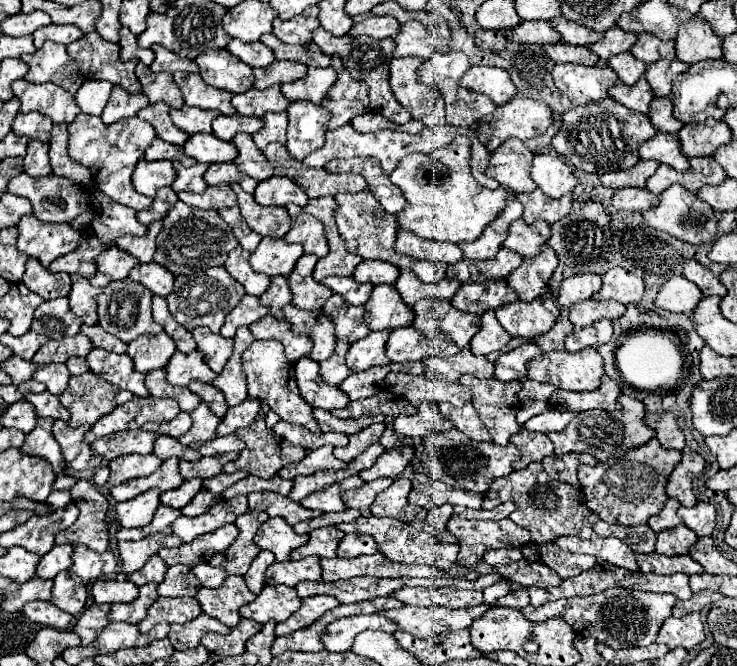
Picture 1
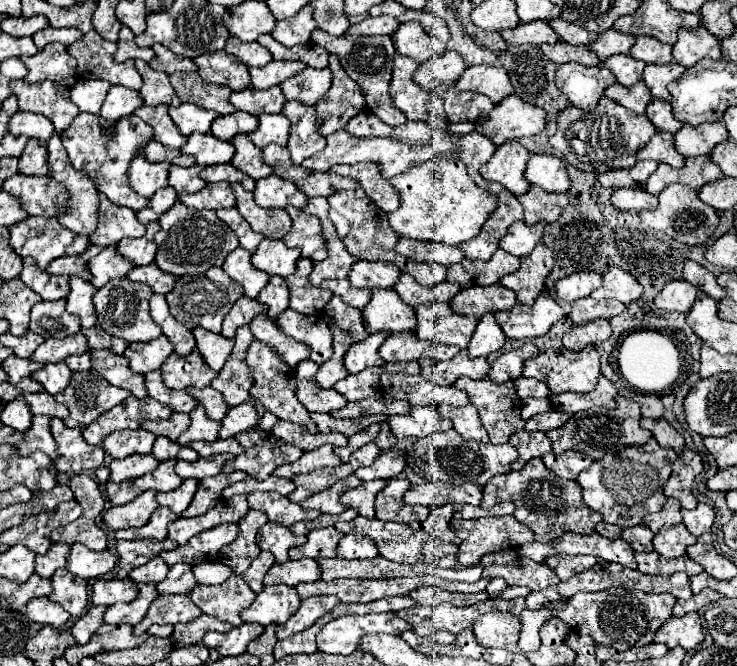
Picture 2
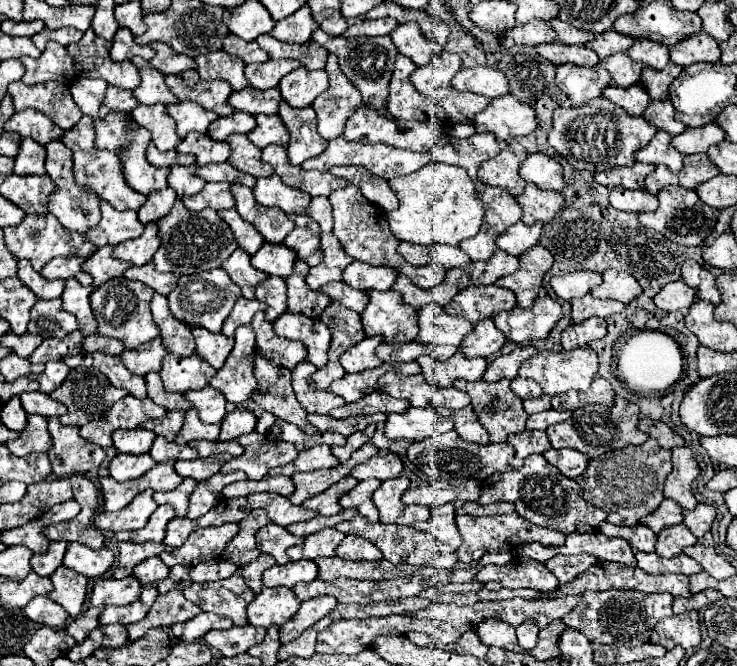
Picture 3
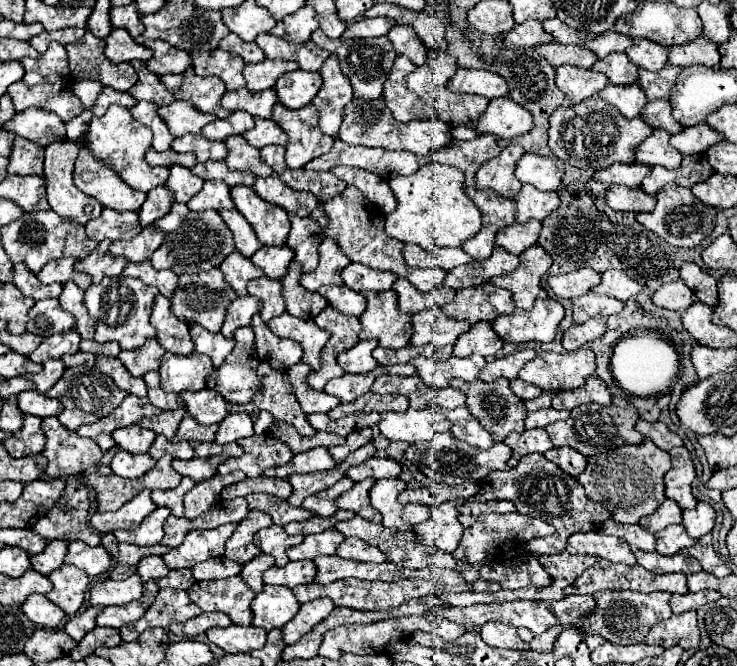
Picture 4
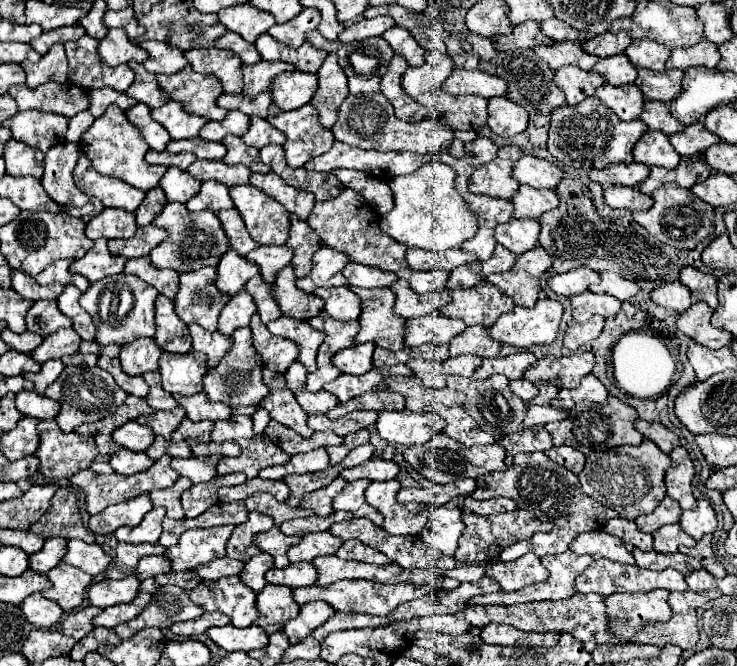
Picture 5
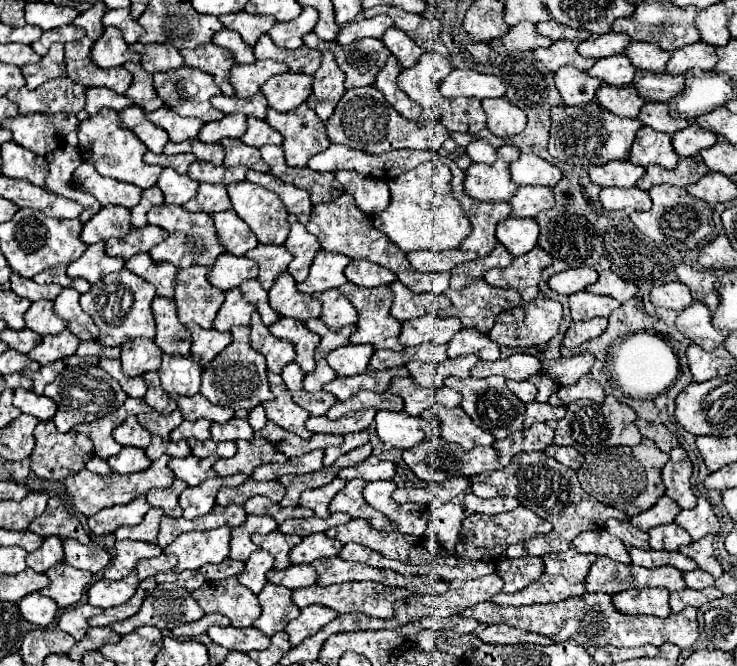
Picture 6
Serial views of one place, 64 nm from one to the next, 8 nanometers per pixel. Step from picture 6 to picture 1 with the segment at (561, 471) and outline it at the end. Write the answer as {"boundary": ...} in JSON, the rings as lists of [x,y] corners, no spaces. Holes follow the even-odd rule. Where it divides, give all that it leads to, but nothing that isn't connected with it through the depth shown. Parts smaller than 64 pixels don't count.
{"boundary":[[[528,464],[528,468],[512,472],[510,476],[498,478],[490,484],[484,504],[484,510],[492,510],[498,504],[504,502],[514,502],[516,512],[510,516],[512,522],[518,526],[530,530],[534,542],[548,542],[560,536],[578,536],[578,538],[589,539],[594,530],[592,526],[600,520],[586,504],[584,504],[584,494],[572,488],[570,484],[560,484],[556,480],[550,480],[550,476],[544,472],[542,464]]]}

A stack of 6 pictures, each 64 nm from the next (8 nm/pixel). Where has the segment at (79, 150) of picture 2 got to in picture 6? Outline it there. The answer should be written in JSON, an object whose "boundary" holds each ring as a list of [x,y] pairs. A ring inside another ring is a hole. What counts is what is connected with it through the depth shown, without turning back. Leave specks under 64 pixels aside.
{"boundary":[[[84,160],[74,170],[72,186],[82,190],[82,192],[92,194],[102,206],[114,204],[114,206],[124,206],[128,210],[134,208],[140,202],[140,196],[142,196],[140,188],[126,184],[126,182],[118,182],[114,178],[100,176],[96,172],[96,168],[92,168],[92,164],[88,164]]]}

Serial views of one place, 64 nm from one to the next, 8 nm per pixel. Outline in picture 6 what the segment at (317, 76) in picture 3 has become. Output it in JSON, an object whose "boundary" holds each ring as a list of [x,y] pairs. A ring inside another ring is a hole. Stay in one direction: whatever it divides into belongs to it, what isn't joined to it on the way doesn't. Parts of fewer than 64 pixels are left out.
{"boundary":[[[294,72],[272,76],[262,86],[262,94],[268,100],[268,106],[278,112],[288,112],[300,106],[302,102],[306,102],[310,92],[312,92],[312,76]]]}

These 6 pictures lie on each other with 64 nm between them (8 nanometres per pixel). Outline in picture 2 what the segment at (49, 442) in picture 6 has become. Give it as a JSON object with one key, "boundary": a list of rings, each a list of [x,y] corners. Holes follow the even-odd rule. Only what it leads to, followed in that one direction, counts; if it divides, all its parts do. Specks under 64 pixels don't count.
{"boundary":[[[52,418],[50,422],[52,436],[58,444],[56,470],[58,472],[88,472],[96,470],[104,462],[104,452],[100,446],[90,446],[82,440],[82,428],[68,428],[60,418]]]}

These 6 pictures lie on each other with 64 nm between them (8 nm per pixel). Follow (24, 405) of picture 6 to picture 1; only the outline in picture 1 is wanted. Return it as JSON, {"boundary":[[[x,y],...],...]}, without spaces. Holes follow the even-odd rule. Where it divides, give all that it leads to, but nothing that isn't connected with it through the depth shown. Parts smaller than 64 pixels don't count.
{"boundary":[[[42,392],[42,394],[28,394],[28,396],[26,396],[26,400],[28,400],[28,402],[32,402],[32,404],[36,406],[38,416],[68,422],[70,412],[68,412],[60,402],[58,402],[58,396],[50,394],[50,392]]]}

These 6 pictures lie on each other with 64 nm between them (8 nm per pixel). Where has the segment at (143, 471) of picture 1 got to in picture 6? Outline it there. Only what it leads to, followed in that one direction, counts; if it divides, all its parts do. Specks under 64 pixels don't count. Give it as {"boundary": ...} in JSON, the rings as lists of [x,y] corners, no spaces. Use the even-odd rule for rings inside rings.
{"boundary":[[[124,446],[116,456],[108,458],[108,464],[110,464],[112,472],[132,474],[132,472],[142,472],[144,468],[148,468],[152,464],[152,460],[148,460],[144,450],[132,448],[132,446]]]}

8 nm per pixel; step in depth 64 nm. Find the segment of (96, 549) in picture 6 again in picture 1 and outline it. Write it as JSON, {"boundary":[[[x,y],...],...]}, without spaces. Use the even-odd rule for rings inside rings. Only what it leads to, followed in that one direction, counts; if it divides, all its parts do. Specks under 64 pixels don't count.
{"boundary":[[[84,544],[74,546],[74,556],[72,556],[72,566],[68,568],[72,574],[80,576],[86,584],[90,580],[96,580],[100,576],[112,574],[116,570],[116,556],[108,550],[104,554],[96,554],[88,550]]]}

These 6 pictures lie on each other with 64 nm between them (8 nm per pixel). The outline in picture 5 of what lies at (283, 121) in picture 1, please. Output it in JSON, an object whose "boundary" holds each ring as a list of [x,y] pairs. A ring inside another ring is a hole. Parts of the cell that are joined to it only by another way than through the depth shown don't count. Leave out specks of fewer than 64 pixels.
{"boundary":[[[252,116],[250,118],[250,130],[242,136],[242,140],[248,146],[264,148],[268,144],[284,144],[286,142],[286,136],[280,130],[276,130],[268,120],[262,120],[258,116]]]}

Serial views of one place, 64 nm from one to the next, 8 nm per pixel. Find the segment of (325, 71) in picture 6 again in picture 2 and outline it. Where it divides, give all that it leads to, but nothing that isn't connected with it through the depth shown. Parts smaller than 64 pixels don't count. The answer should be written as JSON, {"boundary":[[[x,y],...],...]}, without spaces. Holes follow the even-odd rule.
{"boundary":[[[336,54],[330,56],[328,68],[332,70],[332,86],[324,94],[324,98],[316,104],[322,136],[328,136],[344,128],[350,118],[354,118],[366,108],[362,88],[344,72]]]}

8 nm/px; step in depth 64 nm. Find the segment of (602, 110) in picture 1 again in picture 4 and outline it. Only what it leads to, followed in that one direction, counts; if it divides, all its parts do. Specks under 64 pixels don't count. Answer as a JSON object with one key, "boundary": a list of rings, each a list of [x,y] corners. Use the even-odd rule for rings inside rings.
{"boundary":[[[592,96],[582,104],[570,108],[556,108],[550,116],[548,128],[548,146],[552,148],[554,156],[584,170],[604,170],[612,164],[632,164],[636,162],[634,152],[640,142],[644,142],[652,134],[652,126],[644,124],[642,118],[624,118],[612,104],[604,102],[600,96]]]}

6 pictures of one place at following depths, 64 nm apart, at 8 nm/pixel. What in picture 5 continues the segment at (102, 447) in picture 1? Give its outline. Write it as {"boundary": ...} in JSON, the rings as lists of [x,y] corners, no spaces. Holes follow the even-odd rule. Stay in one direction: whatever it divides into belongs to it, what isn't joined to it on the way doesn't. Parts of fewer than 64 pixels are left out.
{"boundary":[[[128,422],[120,428],[116,428],[116,432],[112,434],[114,442],[118,442],[120,446],[134,450],[134,452],[146,452],[146,448],[154,442],[154,432],[148,426],[142,426],[138,422]]]}

